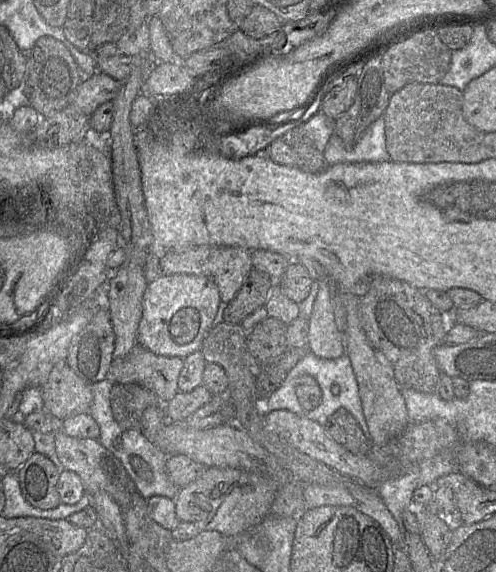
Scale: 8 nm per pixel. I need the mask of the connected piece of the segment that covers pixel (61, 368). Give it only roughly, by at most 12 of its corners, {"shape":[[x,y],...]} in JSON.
{"shape":[[64,362],[40,388],[60,420],[88,413],[90,384]]}

